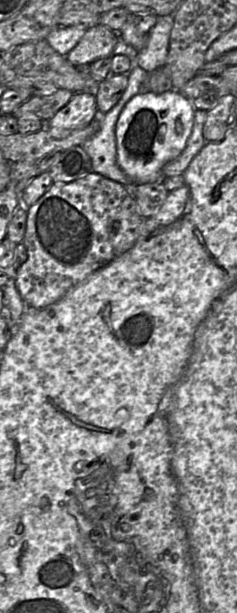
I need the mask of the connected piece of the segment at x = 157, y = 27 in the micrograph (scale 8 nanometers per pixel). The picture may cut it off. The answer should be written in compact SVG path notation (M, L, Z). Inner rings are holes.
M173 16L159 17L147 35L146 46L138 52L134 65L147 73L163 67L168 56L172 28Z

